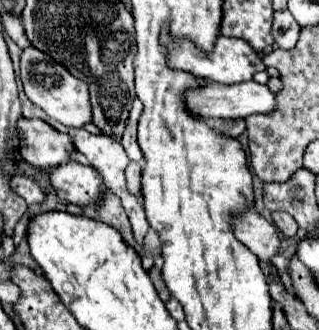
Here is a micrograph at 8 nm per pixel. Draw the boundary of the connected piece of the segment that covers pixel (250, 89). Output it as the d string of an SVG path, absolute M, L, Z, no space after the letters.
M243 81L243 83L235 83L235 85L207 83L205 87L187 93L185 101L187 101L187 109L193 115L199 115L199 117L205 117L205 119L209 119L209 117L245 119L249 115L261 115L261 113L267 115L267 113L273 113L273 109L277 109L275 93L267 85L261 85L257 81Z

